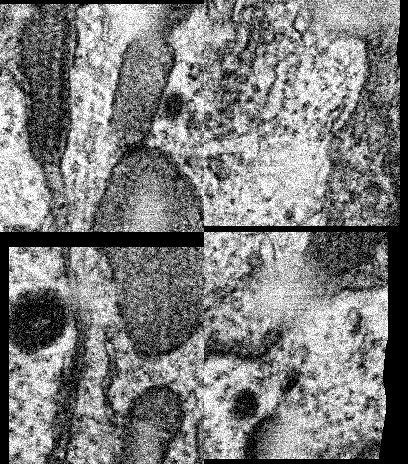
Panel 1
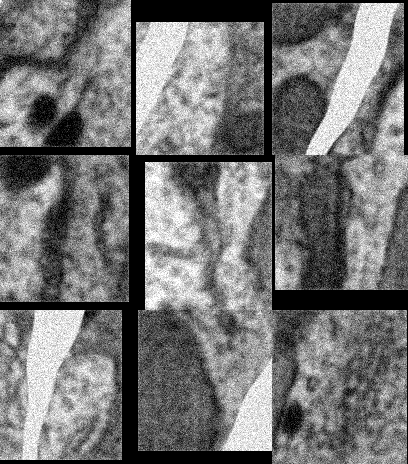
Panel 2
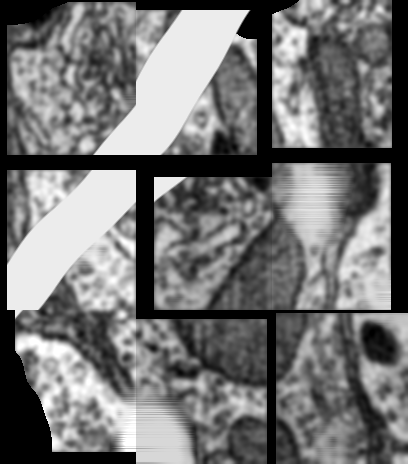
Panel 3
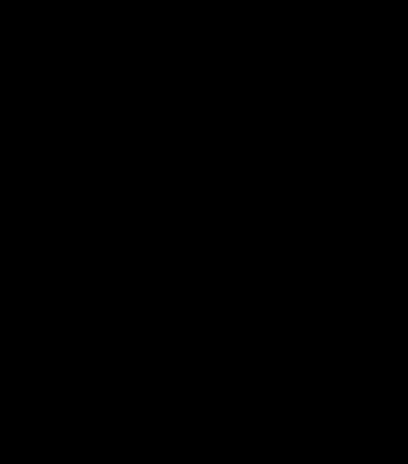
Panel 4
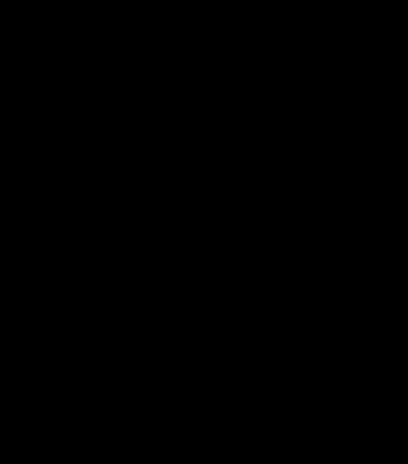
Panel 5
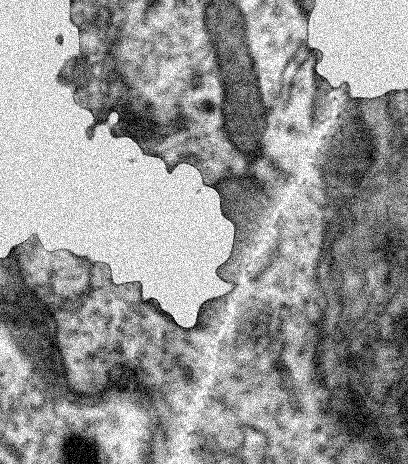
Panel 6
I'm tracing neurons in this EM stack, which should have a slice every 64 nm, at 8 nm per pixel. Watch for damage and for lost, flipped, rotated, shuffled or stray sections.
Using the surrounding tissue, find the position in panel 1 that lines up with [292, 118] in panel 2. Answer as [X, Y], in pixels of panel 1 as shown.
[148, 425]

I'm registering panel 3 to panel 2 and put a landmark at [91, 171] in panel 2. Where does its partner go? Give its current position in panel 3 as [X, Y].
[323, 359]

